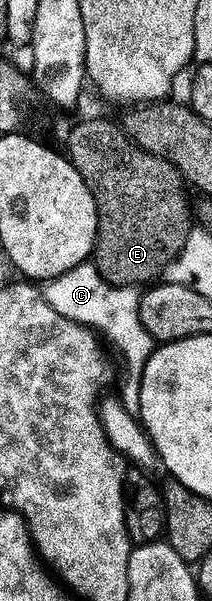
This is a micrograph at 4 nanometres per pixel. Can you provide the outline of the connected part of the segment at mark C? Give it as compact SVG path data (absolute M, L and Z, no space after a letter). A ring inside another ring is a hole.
M86 262L69 271L66 275L50 281L43 290L43 295L48 304L63 317L92 329L102 337L107 336L123 353L125 358L125 378L121 384L120 402L123 404L126 412L131 416L140 417L142 412L142 375L144 374L147 362L150 361L157 349L157 341L153 335L146 330L141 322L141 297L140 291L133 286L114 285L100 274L100 269L96 263Z

